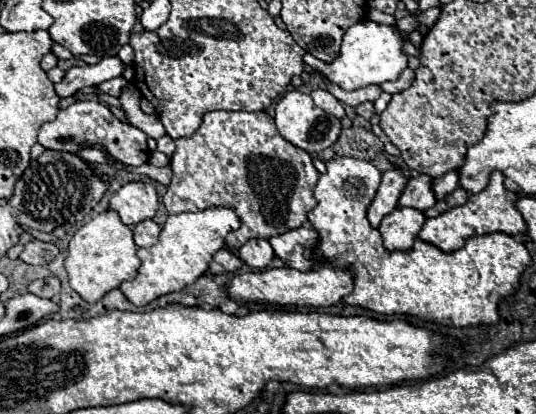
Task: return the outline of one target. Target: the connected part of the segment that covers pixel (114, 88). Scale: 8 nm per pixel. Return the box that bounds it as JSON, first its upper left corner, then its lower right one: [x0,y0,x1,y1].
[98,77,128,97]

